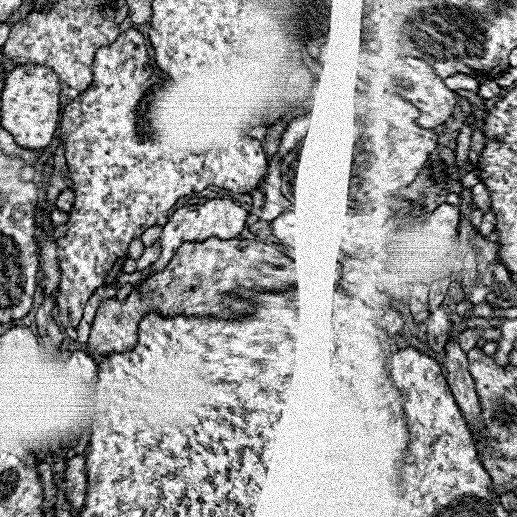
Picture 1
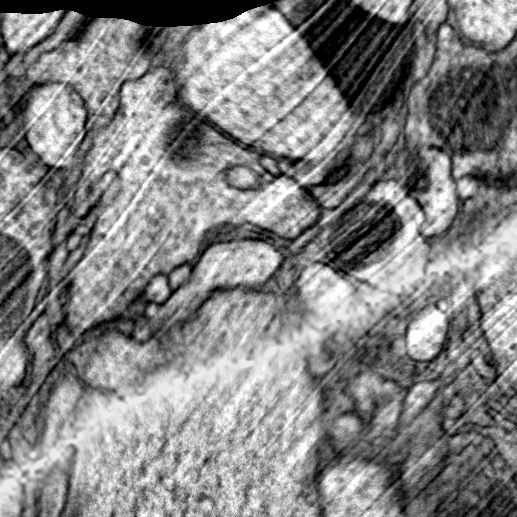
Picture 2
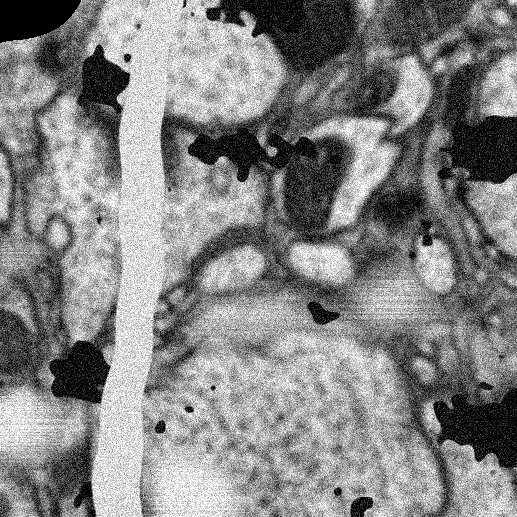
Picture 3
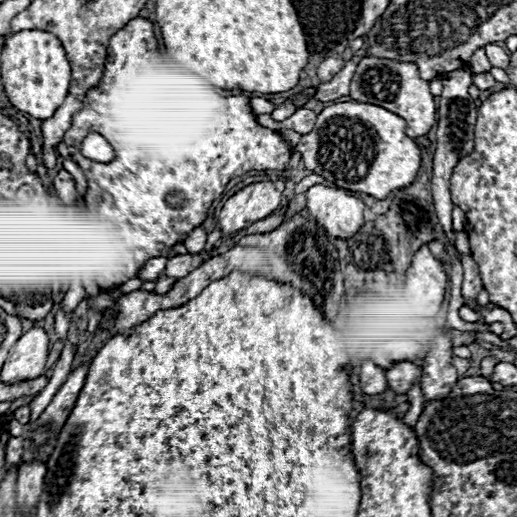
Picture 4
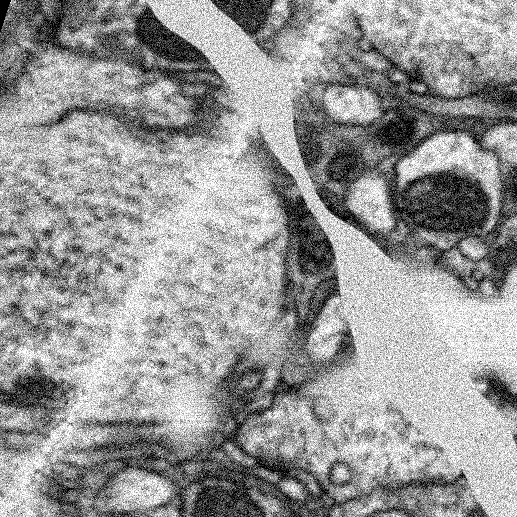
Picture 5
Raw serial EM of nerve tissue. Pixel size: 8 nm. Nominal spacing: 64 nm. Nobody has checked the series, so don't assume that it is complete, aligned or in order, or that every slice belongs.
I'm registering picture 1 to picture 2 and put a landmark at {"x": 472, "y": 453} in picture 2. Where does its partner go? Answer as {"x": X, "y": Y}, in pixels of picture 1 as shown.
{"x": 485, "y": 348}

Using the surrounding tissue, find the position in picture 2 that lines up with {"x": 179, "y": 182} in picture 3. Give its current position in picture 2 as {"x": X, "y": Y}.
{"x": 189, "y": 157}

